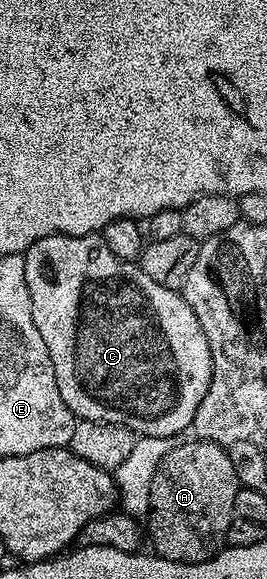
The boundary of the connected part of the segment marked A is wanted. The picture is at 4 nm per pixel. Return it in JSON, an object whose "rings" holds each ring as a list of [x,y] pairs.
{"rings":[[[186,441],[162,458],[150,481],[149,511],[146,535],[152,538],[151,550],[162,559],[179,563],[201,563],[213,559],[225,546],[230,529],[230,513],[234,513],[234,497],[242,489],[240,475],[228,454],[216,443]]]}

